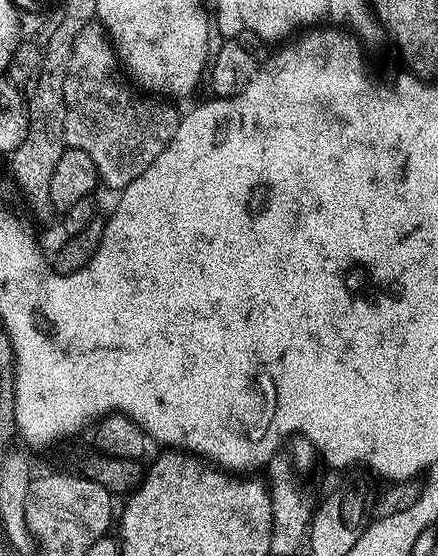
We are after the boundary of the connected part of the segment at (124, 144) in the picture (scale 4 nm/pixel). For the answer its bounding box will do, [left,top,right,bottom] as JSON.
[64,25,182,193]

